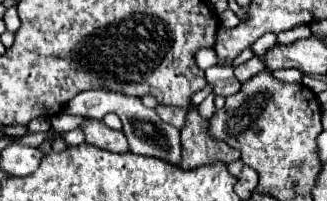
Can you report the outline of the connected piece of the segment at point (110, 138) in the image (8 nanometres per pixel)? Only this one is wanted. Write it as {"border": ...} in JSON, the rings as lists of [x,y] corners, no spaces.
{"border":[[[86,120],[82,124],[82,130],[86,134],[86,144],[98,146],[102,150],[110,150],[110,152],[130,152],[126,136],[122,130],[110,130],[108,126],[104,126],[100,120]]]}

